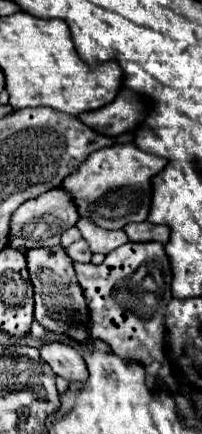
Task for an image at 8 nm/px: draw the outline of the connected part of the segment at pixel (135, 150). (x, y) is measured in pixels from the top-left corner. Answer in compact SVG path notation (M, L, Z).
M119 143L95 151L61 187L75 197L81 217L91 217L95 225L105 229L123 229L127 223L145 221L149 217L153 177L161 173L165 165L167 159L145 153L135 143Z

